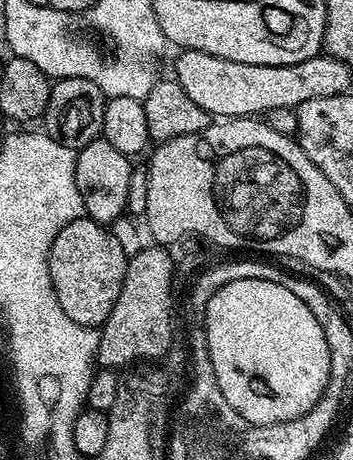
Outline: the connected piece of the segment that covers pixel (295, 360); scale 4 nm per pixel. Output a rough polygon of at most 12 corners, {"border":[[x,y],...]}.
{"border":[[233,279],[201,322],[249,425],[309,411],[321,323],[289,287]]}

